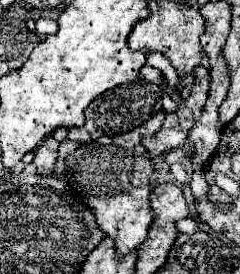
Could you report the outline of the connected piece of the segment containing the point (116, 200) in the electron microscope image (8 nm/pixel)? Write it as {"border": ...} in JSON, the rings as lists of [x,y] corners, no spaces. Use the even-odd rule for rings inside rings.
{"border":[[[157,112],[149,122],[113,138],[113,148],[97,148],[97,146],[81,146],[75,154],[71,154],[67,162],[67,178],[77,190],[87,206],[95,210],[99,218],[99,228],[111,236],[117,244],[119,254],[129,254],[147,238],[147,230],[151,228],[153,212],[151,212],[151,176],[155,172],[155,162],[149,158],[147,150],[141,144],[143,136],[153,136],[165,120],[165,112]]]}

